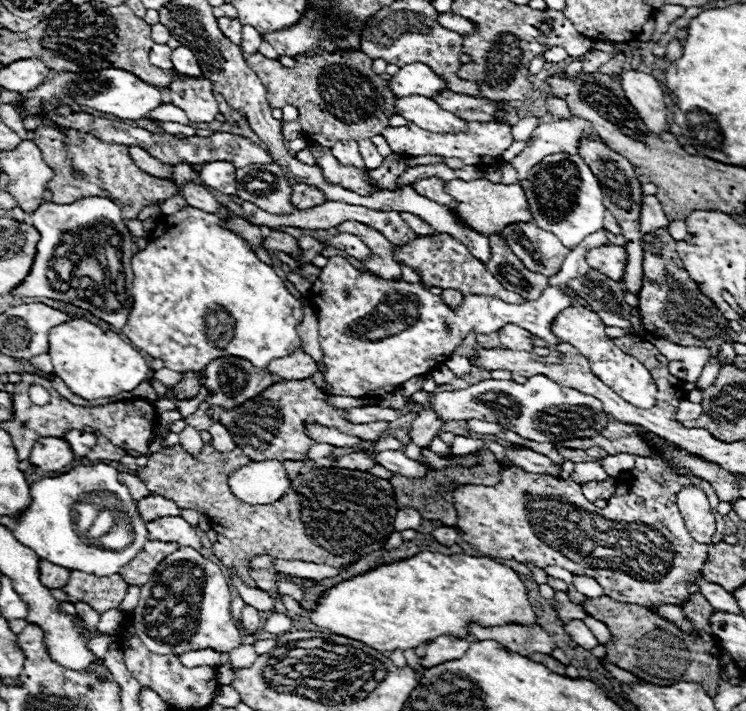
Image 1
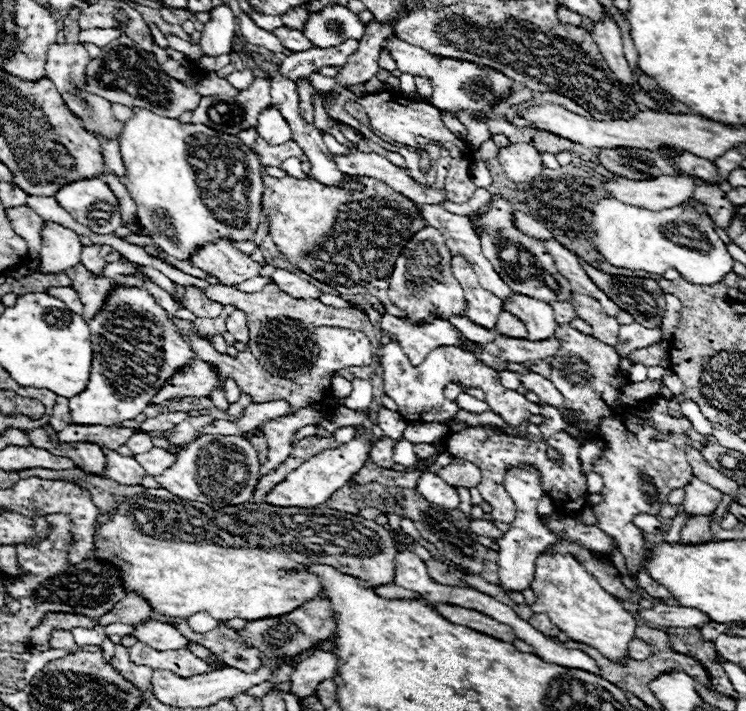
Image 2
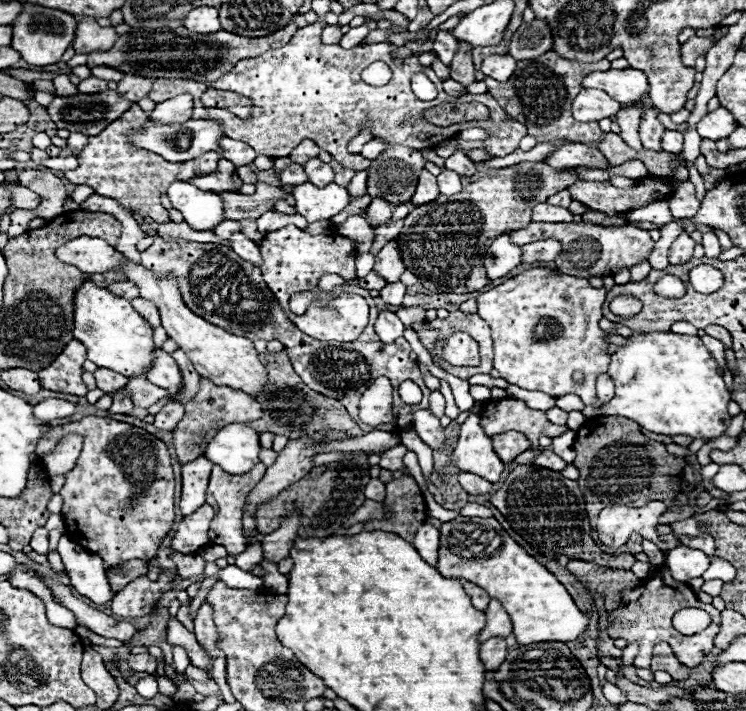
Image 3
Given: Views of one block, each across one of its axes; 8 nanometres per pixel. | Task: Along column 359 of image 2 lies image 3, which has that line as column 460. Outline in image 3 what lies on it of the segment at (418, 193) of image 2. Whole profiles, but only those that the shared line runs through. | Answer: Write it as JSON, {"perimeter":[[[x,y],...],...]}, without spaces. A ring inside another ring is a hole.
{"perimeter":[[[454,152],[450,158],[446,158],[444,166],[448,170],[454,170],[460,176],[472,176],[472,174],[476,174],[476,164],[464,152]]]}

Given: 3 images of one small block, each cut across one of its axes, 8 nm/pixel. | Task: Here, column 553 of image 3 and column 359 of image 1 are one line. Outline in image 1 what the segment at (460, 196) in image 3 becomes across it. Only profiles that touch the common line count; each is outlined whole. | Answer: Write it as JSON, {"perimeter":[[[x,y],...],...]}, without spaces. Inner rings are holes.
{"perimeter":[[[312,144],[308,150],[314,154],[318,168],[322,170],[322,174],[326,174],[326,180],[328,180],[330,184],[342,186],[342,188],[346,188],[346,190],[354,190],[356,194],[372,194],[374,190],[380,190],[380,188],[376,188],[376,186],[370,184],[370,178],[368,178],[366,168],[358,170],[356,166],[342,166],[342,164],[332,156],[330,148]]]}

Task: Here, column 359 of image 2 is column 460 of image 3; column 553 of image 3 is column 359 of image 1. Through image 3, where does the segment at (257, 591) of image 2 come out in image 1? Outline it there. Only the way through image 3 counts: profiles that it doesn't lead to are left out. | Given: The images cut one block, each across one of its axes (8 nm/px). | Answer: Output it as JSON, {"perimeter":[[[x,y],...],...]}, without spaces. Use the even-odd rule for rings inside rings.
{"perimeter":[[[418,552],[412,558],[382,564],[364,574],[338,582],[322,592],[318,604],[308,610],[310,622],[328,628],[334,634],[366,642],[380,652],[392,652],[396,648],[408,650],[420,646],[424,640],[434,640],[442,634],[452,634],[456,638],[468,638],[466,624],[476,622],[480,626],[494,626],[506,622],[534,624],[534,612],[528,602],[528,592],[514,570],[502,566],[490,558],[474,558],[466,554],[438,554],[438,552]]]}

